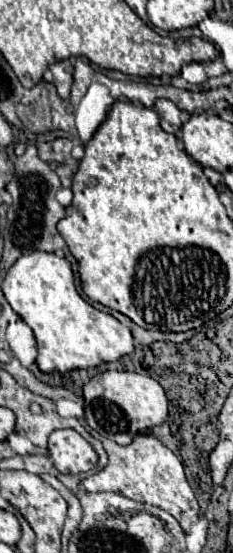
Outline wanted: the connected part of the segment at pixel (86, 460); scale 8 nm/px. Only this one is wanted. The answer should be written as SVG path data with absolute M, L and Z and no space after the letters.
M74 429L54 431L48 437L48 451L60 473L84 473L98 461L92 445Z

